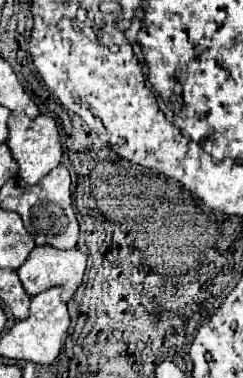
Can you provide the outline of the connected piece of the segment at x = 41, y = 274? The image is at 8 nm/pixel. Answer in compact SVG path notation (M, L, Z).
M36 246L28 260L16 270L24 290L30 294L30 296L36 296L52 286L62 286L64 290L64 302L70 302L70 298L74 296L76 288L82 284L82 278L84 278L84 272L86 272L86 254L82 254L78 248L72 248L72 250L56 250L52 246Z

